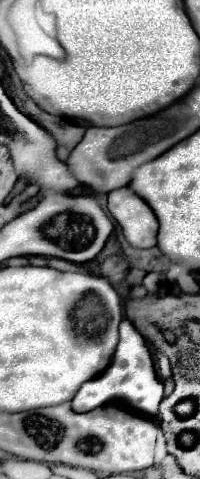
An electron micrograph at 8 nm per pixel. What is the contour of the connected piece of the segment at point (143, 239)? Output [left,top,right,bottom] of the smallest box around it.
[108,187,158,249]

